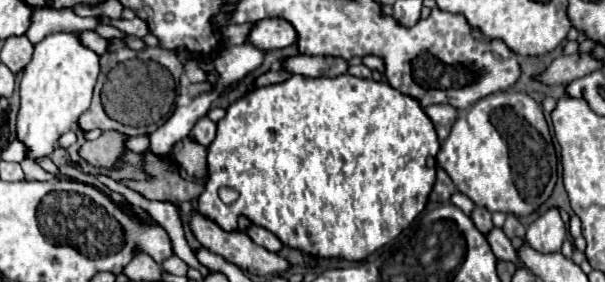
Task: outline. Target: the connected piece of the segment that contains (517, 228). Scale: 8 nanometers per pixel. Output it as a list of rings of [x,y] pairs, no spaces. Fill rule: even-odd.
[[[507,214],[507,220],[505,220],[505,226],[503,226],[503,232],[513,238],[513,236],[519,236],[519,238],[525,238],[525,228],[523,224],[519,222],[519,218],[515,214]]]

